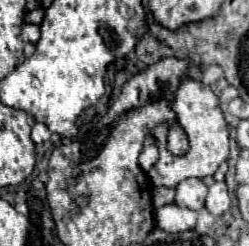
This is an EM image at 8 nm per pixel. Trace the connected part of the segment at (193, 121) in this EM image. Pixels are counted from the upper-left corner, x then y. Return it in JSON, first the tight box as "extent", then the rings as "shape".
{"extent":[148,78,230,188],"shape":[[[182,78],[174,100],[172,100],[172,112],[176,114],[176,124],[186,132],[188,142],[190,142],[190,150],[184,156],[174,156],[168,150],[168,132],[170,132],[170,124],[164,122],[160,126],[156,126],[150,136],[156,140],[156,146],[160,150],[160,158],[158,162],[152,166],[152,170],[148,172],[150,182],[154,186],[166,186],[166,188],[176,188],[182,180],[186,178],[204,178],[204,176],[214,176],[214,172],[218,170],[218,166],[228,158],[230,152],[230,140],[228,140],[228,128],[226,128],[226,120],[224,114],[218,106],[218,98],[216,94],[210,90],[210,86],[196,82],[192,78]]]}

